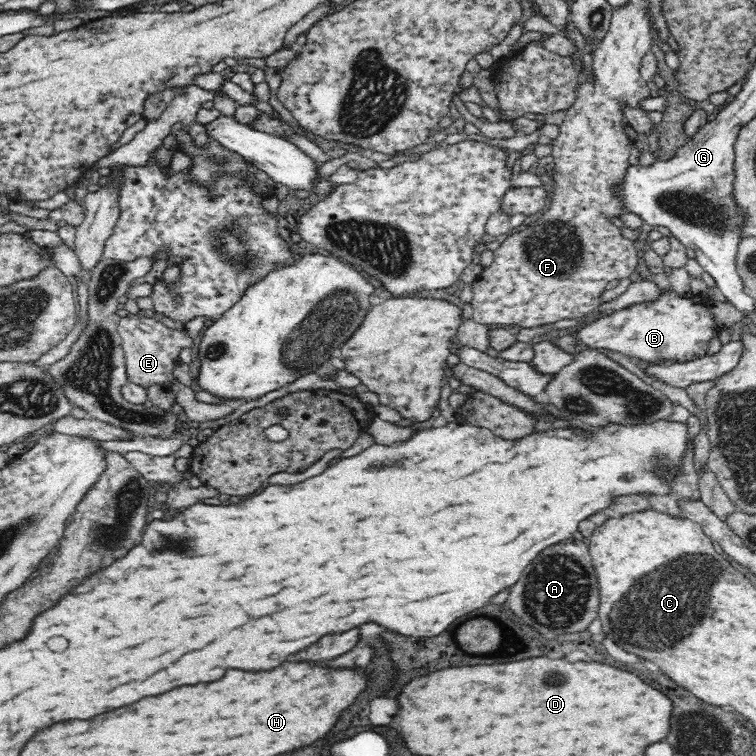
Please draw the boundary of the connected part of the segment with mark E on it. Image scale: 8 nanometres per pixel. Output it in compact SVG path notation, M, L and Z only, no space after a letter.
M129 313L120 317L118 332L121 336L121 345L125 356L126 374L128 382L144 387L148 390L151 384L173 388L179 386L172 374L176 363L180 362L180 351L190 349L193 339L184 333L184 329L170 329L158 319L144 318L138 314Z

